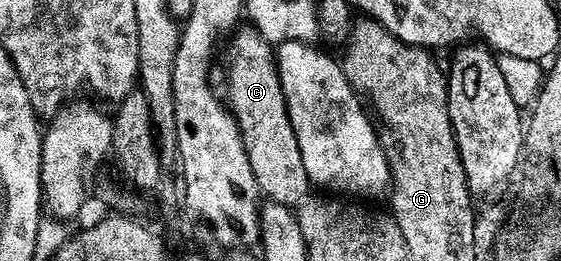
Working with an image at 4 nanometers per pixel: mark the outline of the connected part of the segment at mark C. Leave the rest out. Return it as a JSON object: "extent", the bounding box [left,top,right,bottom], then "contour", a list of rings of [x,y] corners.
{"extent":[228,26,312,206],"contour":[[[242,26],[229,37],[230,100],[228,107],[244,142],[259,193],[276,204],[297,206],[311,195],[312,185],[300,158],[300,146],[288,118],[278,77],[276,52],[253,26]]]}

